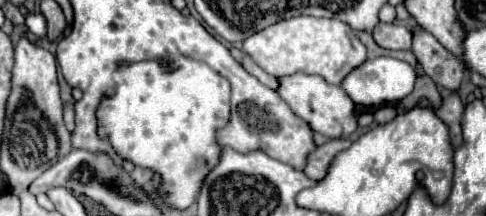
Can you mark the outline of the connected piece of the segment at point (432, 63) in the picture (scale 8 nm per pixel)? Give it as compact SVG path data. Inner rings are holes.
M416 27L412 35L414 35L412 53L416 55L418 63L422 63L426 75L434 83L438 83L450 91L456 91L464 77L464 71L462 71L462 65L458 63L458 59L454 59L452 53L446 51L438 43L438 39L434 35L430 35L428 31L424 31L422 27Z

